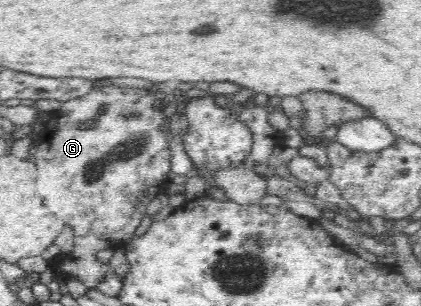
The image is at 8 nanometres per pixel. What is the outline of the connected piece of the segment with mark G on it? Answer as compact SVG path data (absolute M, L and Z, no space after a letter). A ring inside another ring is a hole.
M94 87L87 95L61 104L61 108L52 112L50 120L41 128L35 154L39 172L35 188L37 194L45 198L47 208L75 232L74 249L70 253L49 259L48 266L80 280L89 289L96 288L101 280L113 273L111 265L101 263L95 256L96 253L106 248L115 248L121 240L132 238L141 220L147 216L149 203L158 192L167 191L167 175L171 164L169 138L172 135L163 128L169 128L170 118L163 114L161 108L155 108L155 99L156 96L150 90L141 88ZM88 120L95 121L93 128L81 128L81 124Z

